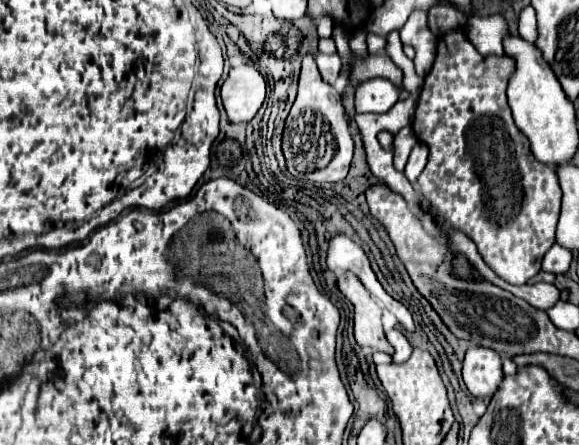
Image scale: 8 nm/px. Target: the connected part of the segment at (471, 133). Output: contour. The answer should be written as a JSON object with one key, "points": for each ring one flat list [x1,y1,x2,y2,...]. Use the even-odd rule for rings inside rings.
{"points":[[462,29,446,31,438,41,434,67,424,79,412,129,430,149,430,161,418,177,422,195,454,229,476,243,478,253,498,277,512,285,524,285,540,271,544,253,554,245,562,189,556,171,534,159,528,139,512,119,506,87,514,69,516,63,508,57,480,57]]}

